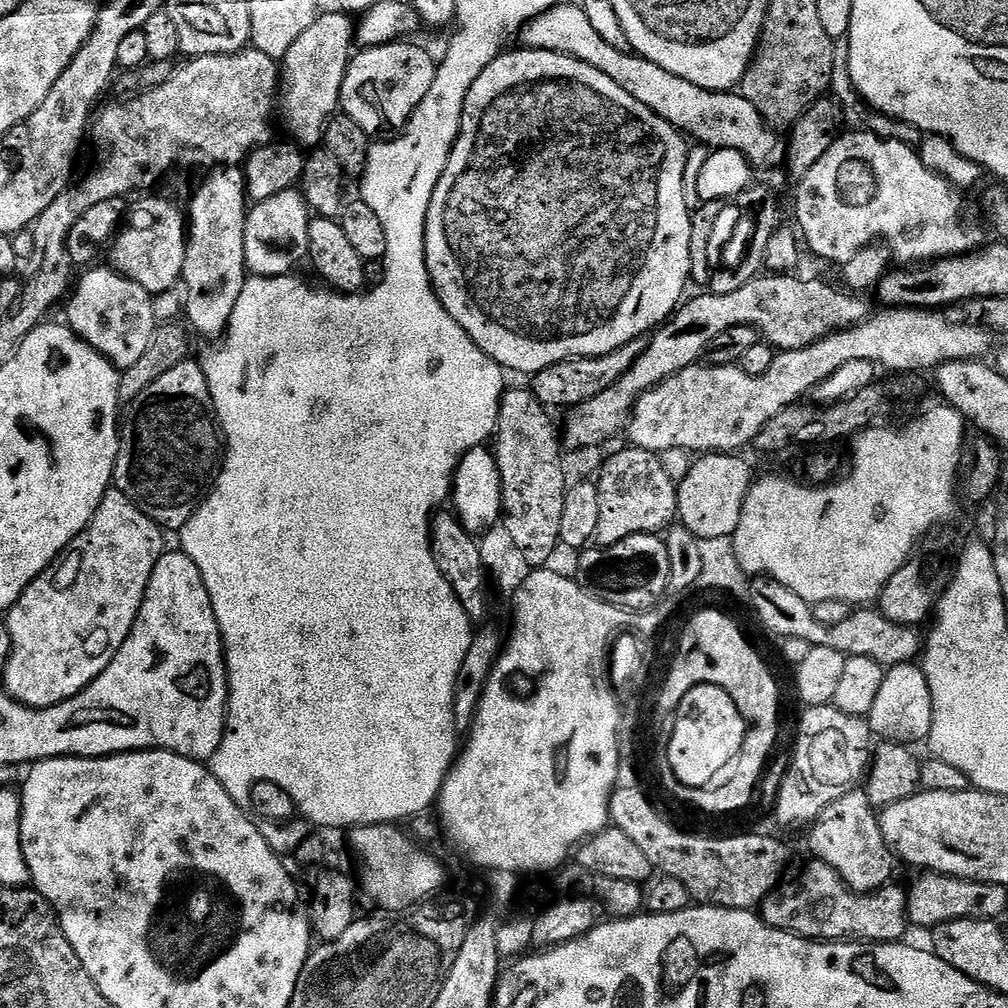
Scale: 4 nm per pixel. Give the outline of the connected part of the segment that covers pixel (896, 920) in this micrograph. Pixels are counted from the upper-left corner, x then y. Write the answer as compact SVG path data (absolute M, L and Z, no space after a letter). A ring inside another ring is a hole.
M813 859L800 872L797 880L789 879L781 883L762 905L762 918L772 928L800 936L803 940L817 942L867 942L869 944L895 944L905 939L904 931L910 928L908 923L908 894L896 882L880 889L878 892L853 892L841 880L839 874L821 860Z

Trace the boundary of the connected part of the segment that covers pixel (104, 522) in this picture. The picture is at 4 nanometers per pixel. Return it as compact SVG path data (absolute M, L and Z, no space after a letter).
M114 486L109 488L108 493L104 495L98 506L94 518L88 523L88 528L82 530L82 534L78 534L78 538L72 540L55 567L47 568L42 575L34 578L34 582L30 582L30 586L26 586L22 598L18 602L14 602L14 606L8 609L6 623L10 630L12 653L8 659L6 670L2 674L2 680L4 680L3 691L11 694L19 704L38 709L58 706L62 702L74 698L82 690L86 690L86 686L93 684L98 678L98 674L102 674L102 670L106 670L106 666L110 666L110 662L118 654L122 642L126 642L126 638L138 618L146 594L146 586L150 582L150 574L154 574L154 566L158 566L158 558L163 556L166 551L164 536L166 536L165 529L156 524L142 510L138 510L138 506L134 502L130 502L130 498L126 498L126 494L122 494Z

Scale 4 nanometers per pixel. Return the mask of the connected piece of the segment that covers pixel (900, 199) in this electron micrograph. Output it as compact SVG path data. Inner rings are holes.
M865 130L845 131L843 134L837 136L834 146L830 146L830 150L826 150L826 154L822 158L818 158L816 165L802 177L799 184L800 190L796 194L796 220L800 223L800 226L798 225L799 231L802 233L803 239L808 239L809 246L812 247L822 259L833 260L837 266L850 263L854 258L854 254L858 254L858 250L862 250L868 247L869 244L875 244L877 242L886 242L887 247L890 249L891 259L900 266L915 266L925 262L942 260L946 256L972 254L985 243L984 232L978 225L964 224L964 216L960 213L961 193L957 191L946 178L940 177L939 174L932 173L930 169L927 169L926 166L923 165L919 151L917 151L915 147L904 144L901 141L883 140Z

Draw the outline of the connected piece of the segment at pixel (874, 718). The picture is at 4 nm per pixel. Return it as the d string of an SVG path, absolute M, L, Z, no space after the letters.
M916 662L899 664L885 671L878 698L874 698L874 706L870 706L866 717L873 737L909 746L916 746L919 740L920 743L927 741L932 729L932 695L928 685L929 673L923 672L918 665Z

